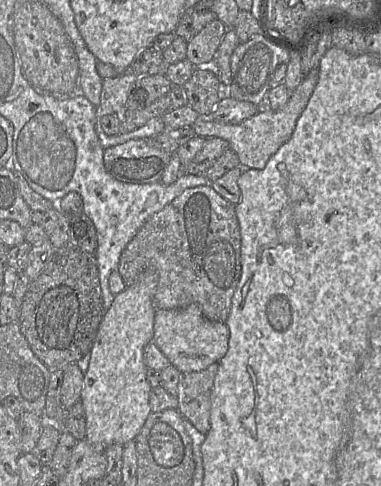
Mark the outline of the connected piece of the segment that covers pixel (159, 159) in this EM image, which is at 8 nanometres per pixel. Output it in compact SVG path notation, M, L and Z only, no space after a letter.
M134 139L105 149L104 167L112 177L126 183L160 182L172 153L152 144L152 139Z

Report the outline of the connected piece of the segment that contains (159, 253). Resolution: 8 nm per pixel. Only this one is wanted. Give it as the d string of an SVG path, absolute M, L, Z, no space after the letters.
M210 185L186 189L151 216L123 250L118 271L126 287L134 284L145 269L155 268L159 277L153 295L156 310L197 304L207 319L226 322L242 272L235 206Z

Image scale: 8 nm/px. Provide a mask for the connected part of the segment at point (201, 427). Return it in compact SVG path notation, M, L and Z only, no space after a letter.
M219 363L196 372L180 372L178 411L203 434L210 430L211 393Z

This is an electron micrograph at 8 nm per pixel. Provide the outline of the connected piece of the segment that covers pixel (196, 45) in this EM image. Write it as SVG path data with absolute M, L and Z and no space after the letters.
M219 19L210 22L188 42L186 59L194 67L210 67L226 31Z

